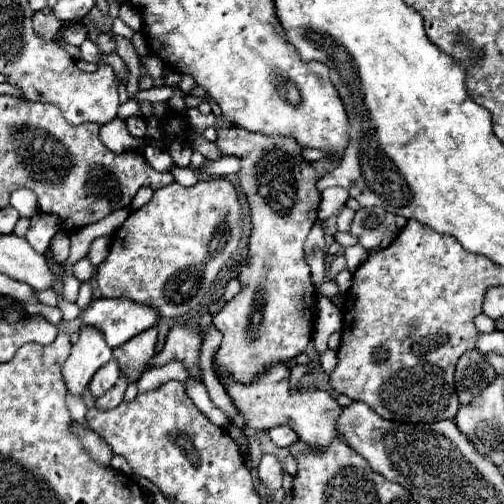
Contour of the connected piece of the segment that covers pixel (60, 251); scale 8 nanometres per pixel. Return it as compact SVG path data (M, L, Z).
M58 233L51 241L51 252L56 261L66 261L68 259L68 251L70 251L70 241L66 233Z

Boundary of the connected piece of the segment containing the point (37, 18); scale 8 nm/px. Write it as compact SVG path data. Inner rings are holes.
M44 7L34 13L34 29L42 37L54 39L54 35L62 29L62 21L56 17L56 13L50 7Z

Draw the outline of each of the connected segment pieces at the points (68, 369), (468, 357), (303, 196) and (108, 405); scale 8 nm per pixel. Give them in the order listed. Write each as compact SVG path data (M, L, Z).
M92 325L80 327L80 337L72 345L64 365L64 381L70 393L82 395L92 375L112 359L112 349L104 341L104 333Z
M466 351L456 365L456 393L462 405L468 405L476 393L488 387L496 379L494 369L486 361L486 357L478 351Z
M220 127L216 145L224 155L242 157L240 169L240 189L246 193L252 213L252 235L248 241L248 259L240 269L242 291L230 299L220 313L212 317L212 325L222 333L222 345L214 355L212 369L224 371L238 383L252 383L260 373L278 363L288 363L296 355L304 353L310 339L314 337L314 321L316 321L316 287L310 279L310 267L304 259L304 241L316 223L316 213L320 205L320 193L314 191L316 171L308 161L300 159L302 147L294 145L290 137L268 137L260 133L252 133L240 127Z
M118 379L116 385L104 397L96 399L96 405L94 407L96 409L114 409L114 407L118 407L122 403L122 397L124 397L126 387L128 387L128 383L124 379Z

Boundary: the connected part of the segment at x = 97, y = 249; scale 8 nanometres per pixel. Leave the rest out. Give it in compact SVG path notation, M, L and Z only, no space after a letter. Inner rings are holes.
M98 237L98 239L92 243L92 247L90 247L90 251L88 251L86 257L88 257L90 263L96 267L96 265L100 265L100 263L106 259L108 249L110 249L110 237Z

